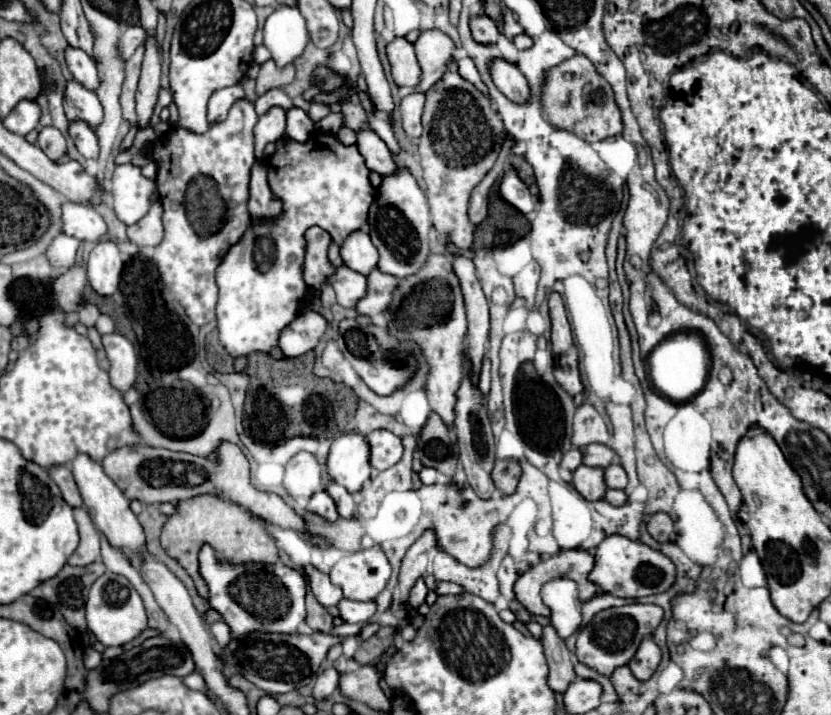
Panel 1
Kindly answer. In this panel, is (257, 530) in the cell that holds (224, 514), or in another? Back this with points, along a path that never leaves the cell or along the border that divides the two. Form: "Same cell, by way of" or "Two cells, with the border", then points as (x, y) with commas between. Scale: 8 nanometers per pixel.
Same cell, by way of (241, 521)

